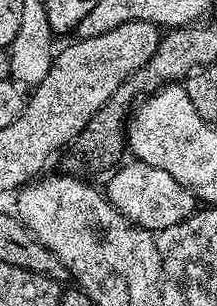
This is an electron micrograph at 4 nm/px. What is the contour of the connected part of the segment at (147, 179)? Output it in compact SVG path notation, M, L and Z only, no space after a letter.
M130 159L127 165L121 165L113 170L115 173L104 186L104 192L116 207L116 211L120 211L120 215L128 218L133 225L151 231L161 231L188 219L196 212L194 193L188 191L188 187L176 183L176 179L168 175L168 171L160 171L160 167L152 167L137 159Z

